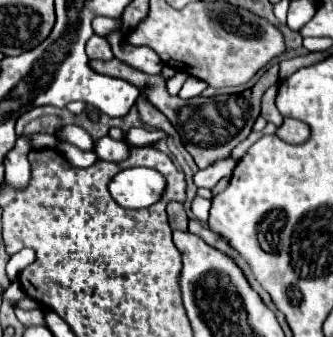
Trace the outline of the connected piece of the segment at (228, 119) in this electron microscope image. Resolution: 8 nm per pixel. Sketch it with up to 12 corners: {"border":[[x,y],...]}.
{"border":[[119,61],[91,69],[145,89],[199,169],[229,157],[261,113],[279,65],[243,93],[179,99],[161,75]]}

